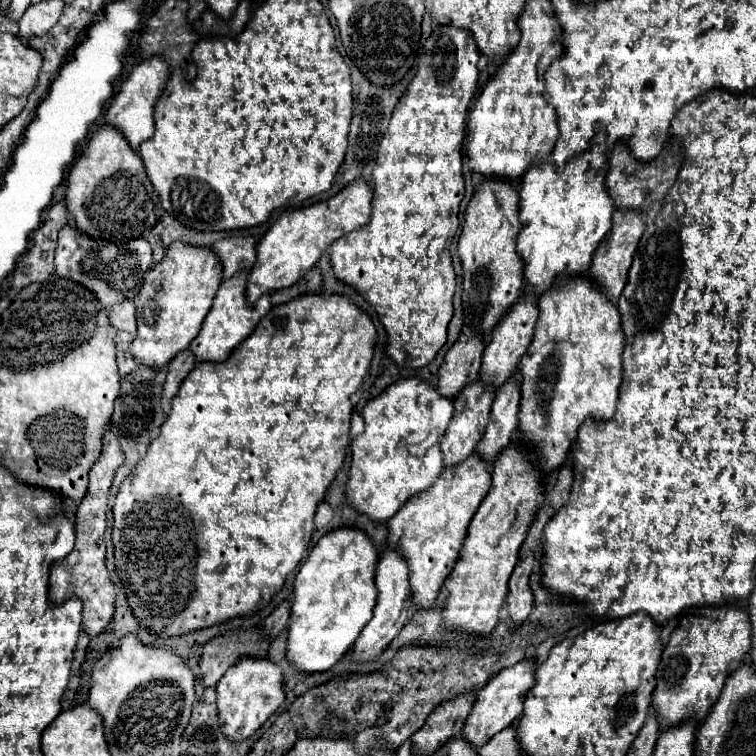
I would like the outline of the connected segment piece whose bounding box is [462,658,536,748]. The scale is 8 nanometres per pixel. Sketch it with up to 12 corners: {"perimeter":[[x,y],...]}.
{"perimeter":[[536,660],[500,670],[462,734],[482,748],[522,714]]}

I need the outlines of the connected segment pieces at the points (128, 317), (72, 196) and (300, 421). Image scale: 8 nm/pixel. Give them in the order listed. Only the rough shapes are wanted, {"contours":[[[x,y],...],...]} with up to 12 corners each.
{"contours":[[[132,300],[114,304],[108,318],[116,330],[136,332]],[[104,124],[68,176],[76,226],[146,236],[156,192],[122,132]],[[274,306],[198,362],[112,508],[164,636],[310,544],[378,332]]]}

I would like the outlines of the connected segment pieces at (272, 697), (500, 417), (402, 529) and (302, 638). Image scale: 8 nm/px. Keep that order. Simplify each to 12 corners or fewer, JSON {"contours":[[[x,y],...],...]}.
{"contours":[[[242,656],[216,684],[220,730],[254,734],[286,698],[280,666]],[[520,372],[498,390],[476,450],[494,462],[518,430]],[[478,452],[388,520],[412,598],[434,604],[488,494]],[[334,528],[294,578],[288,660],[324,672],[378,600],[378,552]]]}

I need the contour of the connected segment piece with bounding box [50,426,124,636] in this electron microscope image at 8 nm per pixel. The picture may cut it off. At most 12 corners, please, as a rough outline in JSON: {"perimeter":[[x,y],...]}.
{"perimeter":[[118,426],[104,434],[76,510],[76,546],[50,566],[50,600],[78,596],[82,628],[114,614],[104,532],[112,478],[124,464]]}

